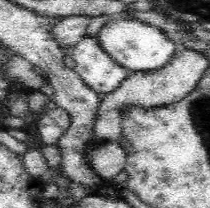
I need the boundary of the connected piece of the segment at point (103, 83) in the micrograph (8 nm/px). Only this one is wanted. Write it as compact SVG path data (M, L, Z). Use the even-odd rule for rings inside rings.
M85 35L73 48L71 56L76 62L74 70L97 93L117 90L128 77L126 68L109 57L98 37Z

